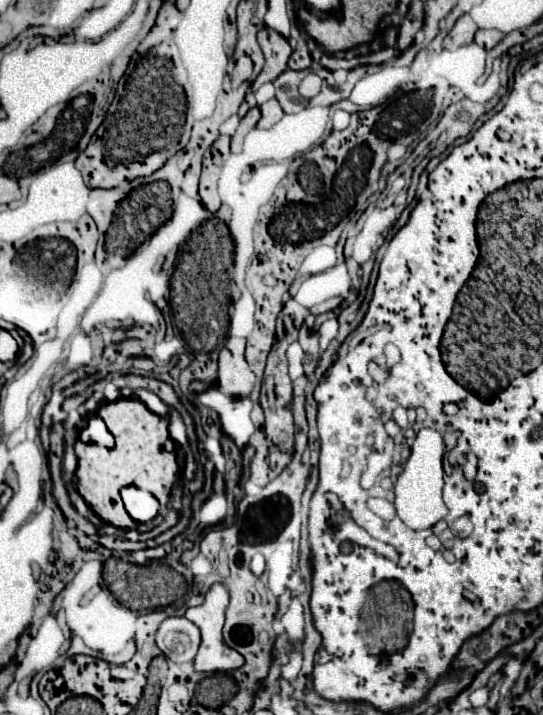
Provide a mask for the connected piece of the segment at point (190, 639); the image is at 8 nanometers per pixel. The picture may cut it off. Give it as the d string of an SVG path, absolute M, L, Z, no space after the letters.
M167 618L157 630L157 646L177 664L193 660L201 642L201 634L187 618Z

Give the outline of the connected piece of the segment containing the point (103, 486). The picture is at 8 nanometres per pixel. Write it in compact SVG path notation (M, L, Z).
M121 398L117 400L119 402L119 410L125 410L125 422L119 422L119 436L113 436L115 438L115 446L113 448L97 448L93 444L83 444L87 446L87 452L83 448L83 452L77 452L77 458L79 458L79 466L77 466L77 490L79 494L83 496L83 500L89 504L89 508L101 518L105 520L107 524L115 526L115 528L135 528L135 520L123 510L123 502L121 502L121 496L119 496L119 490L123 486L139 486L139 488L147 488L149 492L167 492L167 502L169 502L169 496L171 496L171 488L177 480L177 470L179 470L179 464L177 464L177 458L173 452L165 452L163 444L165 440L169 438L169 420L165 416L157 416L153 414L141 400L137 398Z

